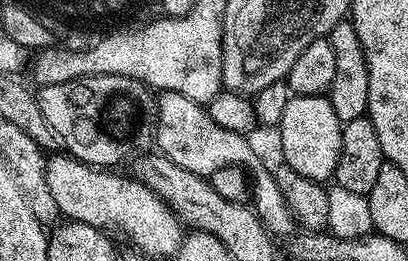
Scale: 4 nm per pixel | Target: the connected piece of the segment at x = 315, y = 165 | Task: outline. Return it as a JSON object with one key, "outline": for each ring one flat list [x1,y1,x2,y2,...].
{"outline":[[291,95,277,126,282,162,293,169,293,173,301,173,301,177,309,177,318,183,334,180,337,161,341,157,343,124,337,113,333,113,327,95]]}

